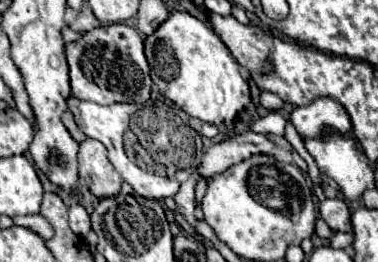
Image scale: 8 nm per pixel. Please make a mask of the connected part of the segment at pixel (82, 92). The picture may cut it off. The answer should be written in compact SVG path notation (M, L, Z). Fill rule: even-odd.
M124 24L100 26L86 32L80 40L66 44L66 58L70 64L72 96L96 104L116 102L146 102L150 98L150 66L144 56L144 40L136 28Z

